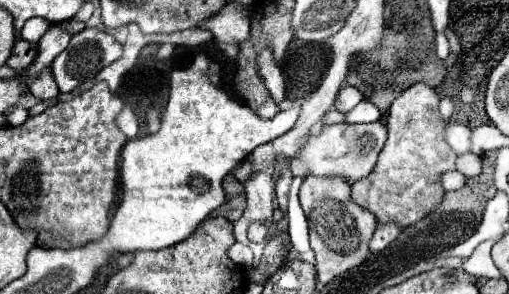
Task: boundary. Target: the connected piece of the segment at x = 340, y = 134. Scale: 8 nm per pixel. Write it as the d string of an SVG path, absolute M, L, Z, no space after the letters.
M374 121L366 125L350 125L350 123L328 125L320 131L318 137L308 139L304 149L300 151L300 159L304 161L308 173L342 175L348 183L354 183L372 171L378 153L384 147L384 141L386 141L386 125L382 121Z

